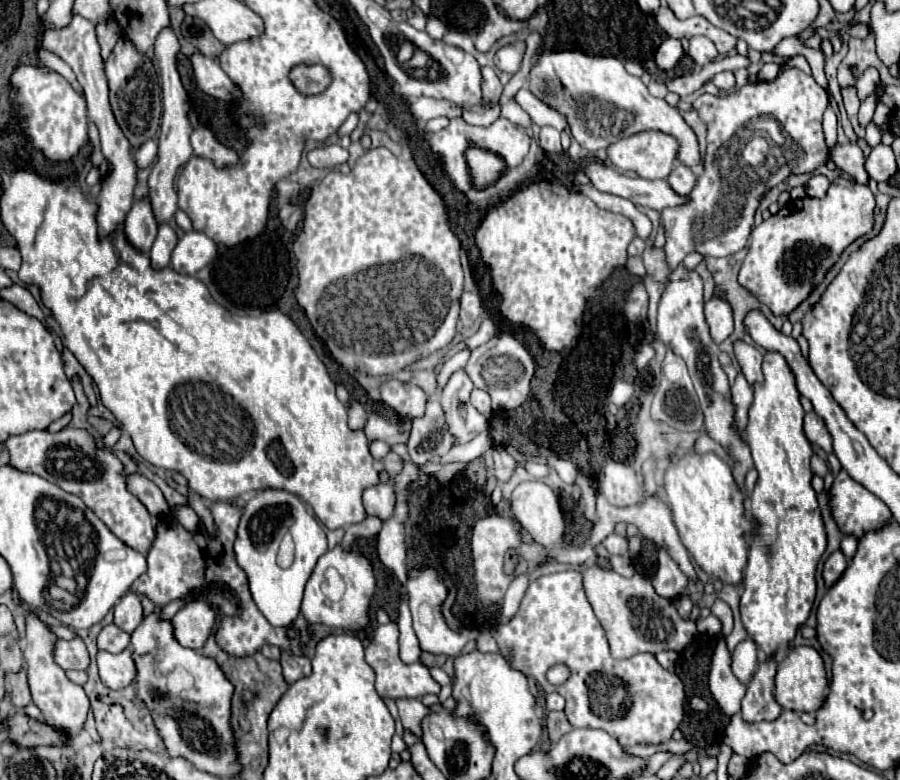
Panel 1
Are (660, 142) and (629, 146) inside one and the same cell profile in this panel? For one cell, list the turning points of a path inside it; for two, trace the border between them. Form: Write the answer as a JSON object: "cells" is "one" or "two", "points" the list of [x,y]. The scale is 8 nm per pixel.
{"cells":"one","points":[[652,135]]}

